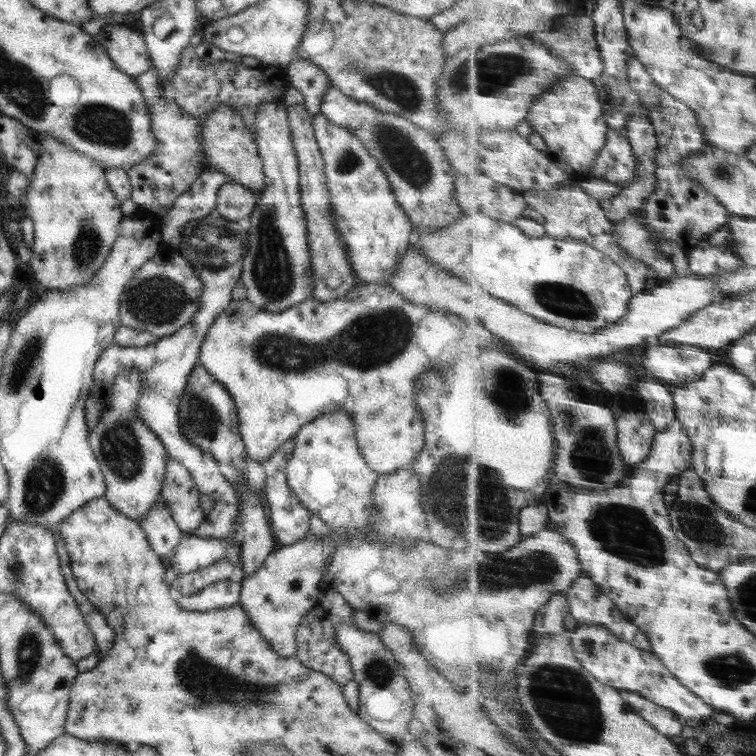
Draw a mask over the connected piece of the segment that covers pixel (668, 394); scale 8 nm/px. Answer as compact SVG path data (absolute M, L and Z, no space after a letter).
M648 380L642 384L640 392L642 396L648 400L648 414L654 418L654 422L658 422L660 430L668 430L672 427L672 423L676 422L677 407L673 396L673 391L666 384L658 380Z

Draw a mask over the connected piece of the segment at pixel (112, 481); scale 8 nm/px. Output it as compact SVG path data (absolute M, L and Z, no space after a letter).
M121 370L114 377L109 396L103 399L105 408L98 423L89 431L89 445L101 465L106 481L105 496L112 507L134 521L142 521L144 515L156 505L166 475L169 454L158 435L136 415L146 379L140 370Z

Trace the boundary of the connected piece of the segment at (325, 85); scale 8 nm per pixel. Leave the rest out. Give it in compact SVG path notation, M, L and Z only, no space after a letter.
M297 56L286 67L286 71L289 77L289 86L296 88L304 95L302 102L310 114L320 113L324 94L331 86L328 75L322 71L322 67Z

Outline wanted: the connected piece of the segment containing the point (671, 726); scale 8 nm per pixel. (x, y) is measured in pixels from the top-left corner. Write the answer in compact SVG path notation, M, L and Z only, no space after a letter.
M621 689L621 692L627 702L634 706L637 713L652 722L652 726L656 730L660 730L662 734L674 737L681 736L682 732L684 732L686 726L684 726L677 712L664 708L664 706L656 704L656 702L652 702L652 700L642 696L638 692L624 689Z

